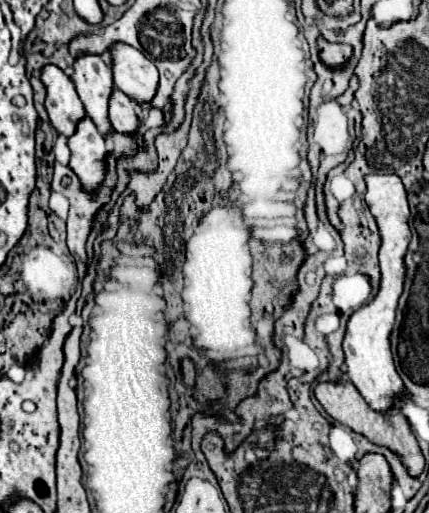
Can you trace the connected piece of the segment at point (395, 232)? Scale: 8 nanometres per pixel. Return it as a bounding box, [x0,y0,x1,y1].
[343,175,411,411]

